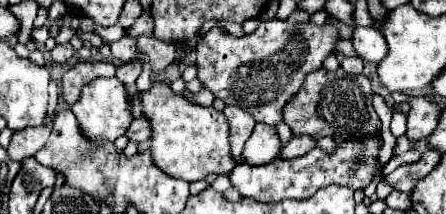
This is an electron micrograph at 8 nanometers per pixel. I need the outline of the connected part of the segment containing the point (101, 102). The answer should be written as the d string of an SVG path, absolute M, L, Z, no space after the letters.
M95 78L83 88L81 100L71 106L73 114L77 116L83 134L93 140L93 142L113 142L119 136L123 136L133 122L131 114L131 104L129 104L129 94L125 90L125 84L119 82L117 78Z

